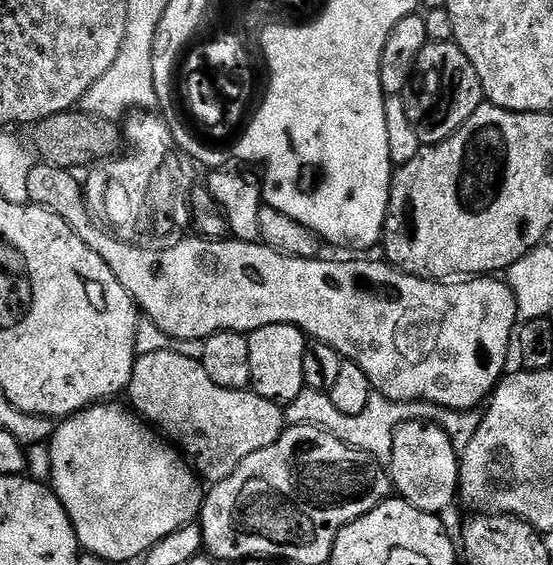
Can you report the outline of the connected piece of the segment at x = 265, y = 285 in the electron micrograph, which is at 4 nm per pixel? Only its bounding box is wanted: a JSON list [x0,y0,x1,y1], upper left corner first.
[28,164,518,410]

